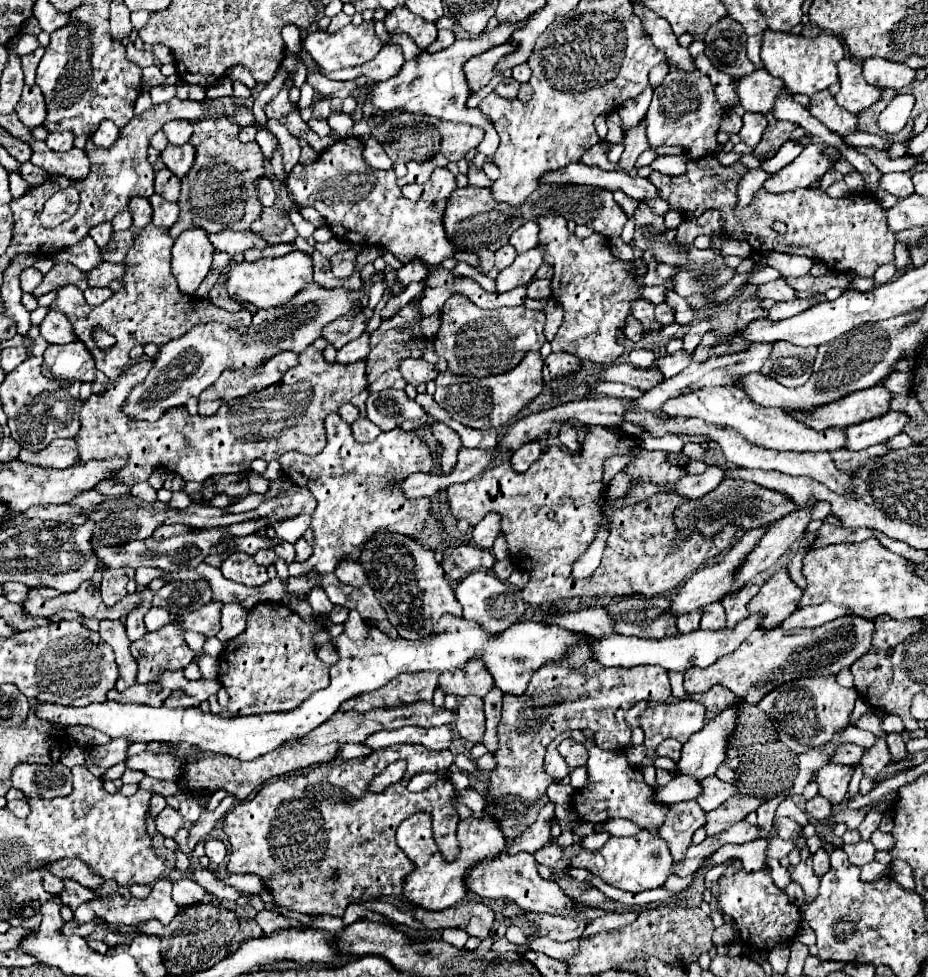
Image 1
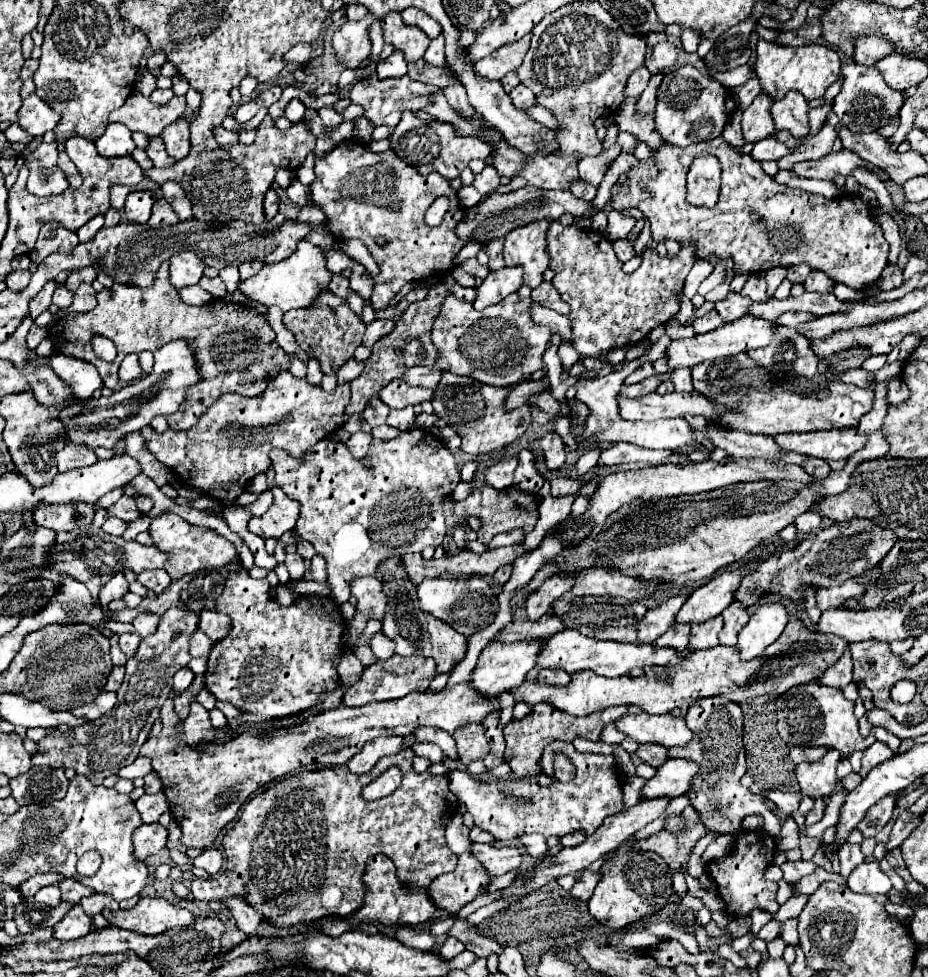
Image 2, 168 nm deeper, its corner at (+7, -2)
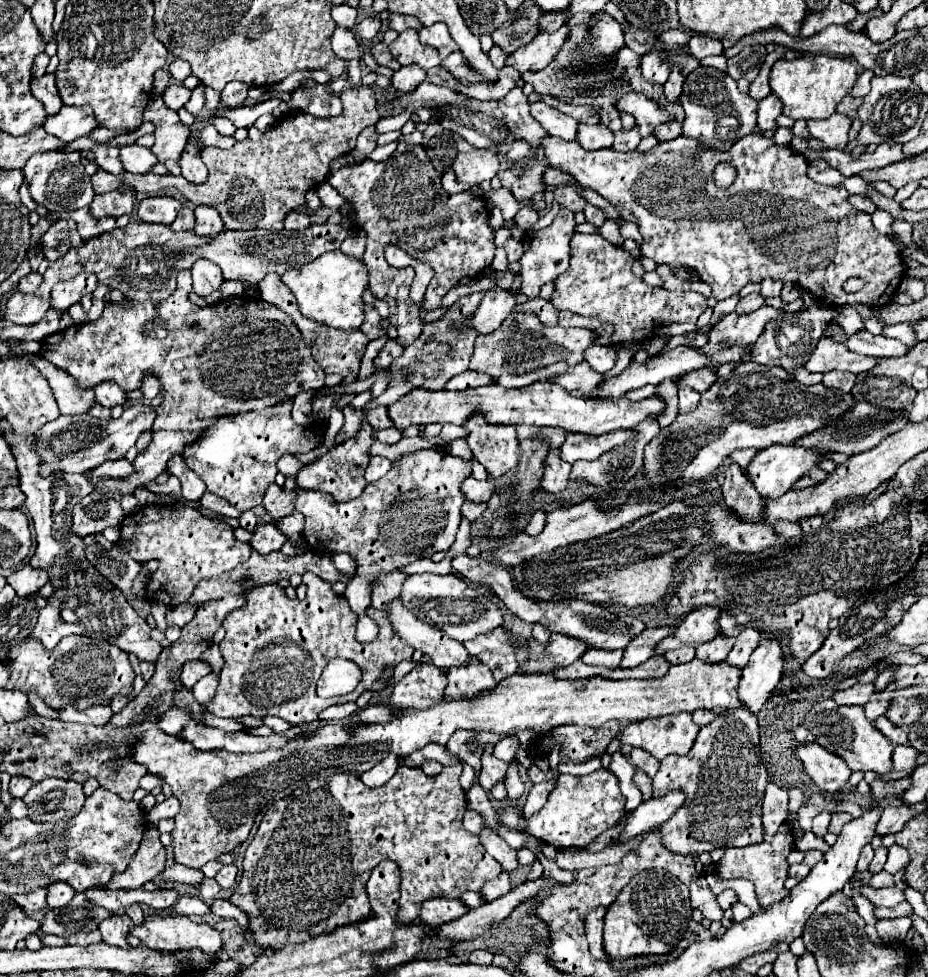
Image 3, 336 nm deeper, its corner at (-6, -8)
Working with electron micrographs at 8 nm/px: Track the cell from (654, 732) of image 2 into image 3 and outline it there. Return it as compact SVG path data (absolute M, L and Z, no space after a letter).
M679 712L631 722L621 732L621 742L641 748L657 760L663 760L669 754L687 754L697 738L699 728L701 726L691 720L689 712Z

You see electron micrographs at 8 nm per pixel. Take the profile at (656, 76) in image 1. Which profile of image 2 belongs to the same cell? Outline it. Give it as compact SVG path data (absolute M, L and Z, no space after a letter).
M654 74L648 82L648 88L640 94L638 102L636 102L636 114L640 116L648 116L654 112L654 106L656 106L656 90L662 82L662 74Z

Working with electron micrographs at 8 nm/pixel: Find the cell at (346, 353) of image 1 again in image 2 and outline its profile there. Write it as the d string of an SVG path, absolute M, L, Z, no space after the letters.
M350 358L350 360L344 362L344 366L340 366L340 370L336 372L338 384L344 384L344 382L354 380L356 376L360 376L362 370L364 370L364 362L358 362L356 358Z

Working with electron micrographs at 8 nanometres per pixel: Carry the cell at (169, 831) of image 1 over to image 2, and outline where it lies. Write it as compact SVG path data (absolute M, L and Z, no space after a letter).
M158 822L142 824L134 834L134 854L138 860L146 860L150 854L162 850L168 842L168 828Z

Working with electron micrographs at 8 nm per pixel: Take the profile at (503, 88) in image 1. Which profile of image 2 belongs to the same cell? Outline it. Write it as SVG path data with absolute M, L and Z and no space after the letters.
M518 84L518 86L510 92L510 98L512 98L512 104L514 104L516 108L520 108L520 110L536 104L536 96L534 96L532 90L526 88L524 84Z

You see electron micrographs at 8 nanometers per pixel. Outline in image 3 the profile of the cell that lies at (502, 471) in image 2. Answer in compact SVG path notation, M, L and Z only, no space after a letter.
M469 476L461 484L461 494L469 502L487 502L493 492L495 492L495 488L493 488L493 482L491 480L481 482L481 480L475 480L473 476Z

